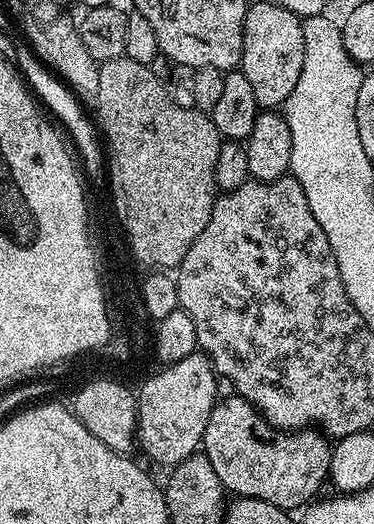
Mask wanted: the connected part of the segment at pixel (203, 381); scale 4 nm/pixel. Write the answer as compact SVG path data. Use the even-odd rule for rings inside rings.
M198 351L187 355L187 359L179 359L179 363L158 368L154 377L149 377L142 383L137 395L137 445L157 465L176 467L180 461L202 448L201 440L207 427L207 419L211 419L213 406L219 400L217 381L219 374L214 369L209 358Z

